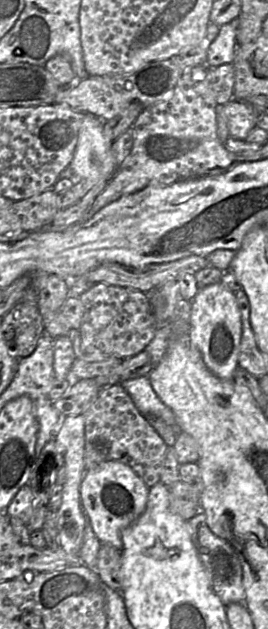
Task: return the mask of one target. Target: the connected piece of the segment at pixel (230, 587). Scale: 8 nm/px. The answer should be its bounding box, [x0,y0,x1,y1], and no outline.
[188,511,245,605]

